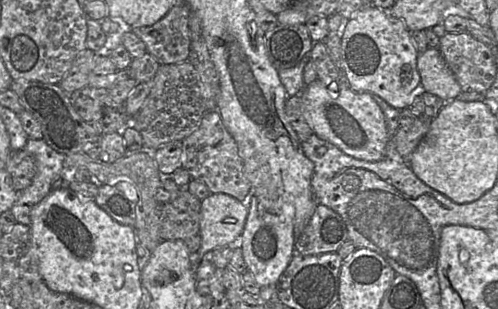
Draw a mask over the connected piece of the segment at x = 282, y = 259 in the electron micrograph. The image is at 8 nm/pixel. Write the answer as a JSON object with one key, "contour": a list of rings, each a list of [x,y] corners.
{"contour":[[[251,193],[242,203],[247,207],[248,215],[243,232],[234,245],[241,249],[247,271],[253,275],[257,284],[260,287],[275,286],[295,255],[294,205],[283,203],[280,213],[265,212],[261,215],[257,210],[257,199]]]}

